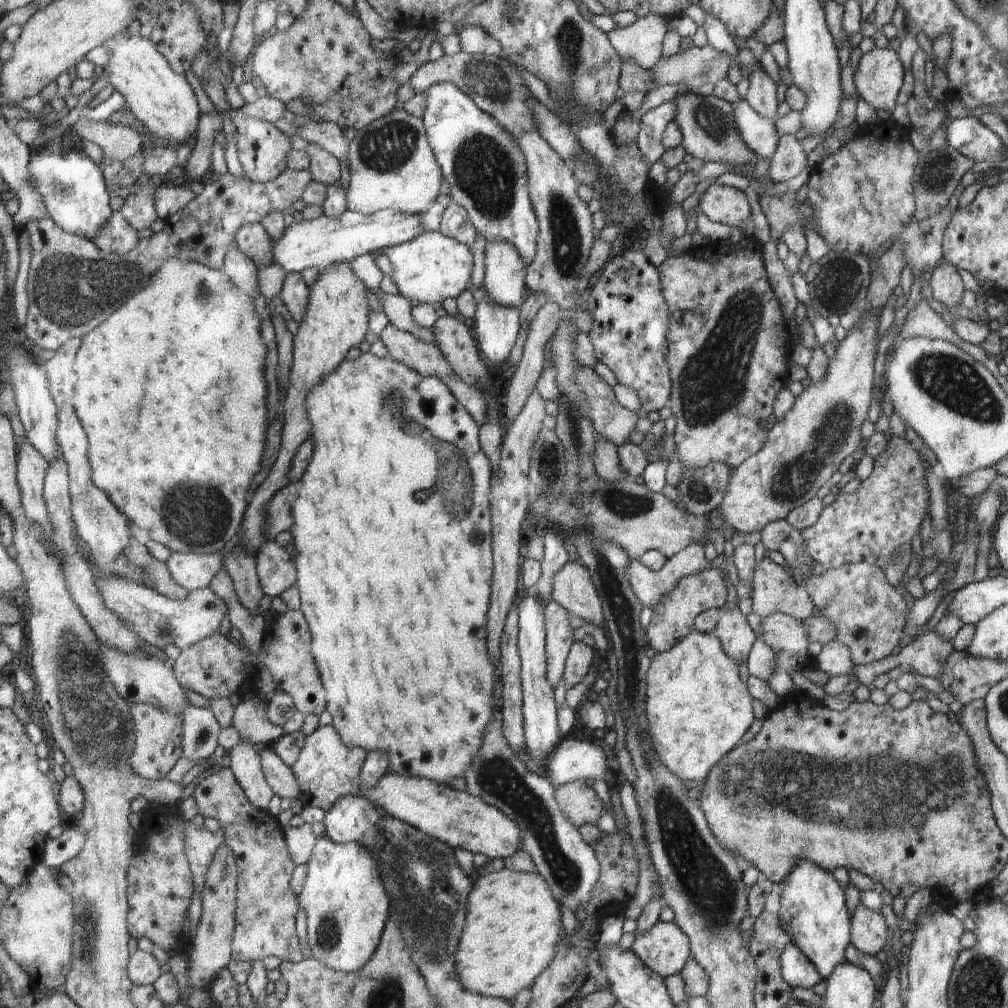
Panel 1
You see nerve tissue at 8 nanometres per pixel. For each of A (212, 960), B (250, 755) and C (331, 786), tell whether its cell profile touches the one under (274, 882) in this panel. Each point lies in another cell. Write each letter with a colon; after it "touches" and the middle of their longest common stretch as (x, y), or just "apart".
A: touches (237, 895)
B: touches (237, 779)
C: apart

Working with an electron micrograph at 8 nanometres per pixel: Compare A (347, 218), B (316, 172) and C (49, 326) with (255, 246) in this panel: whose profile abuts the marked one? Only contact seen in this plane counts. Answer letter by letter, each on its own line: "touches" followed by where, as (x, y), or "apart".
A: touches (273, 250)
B: apart
C: touches (244, 223)

